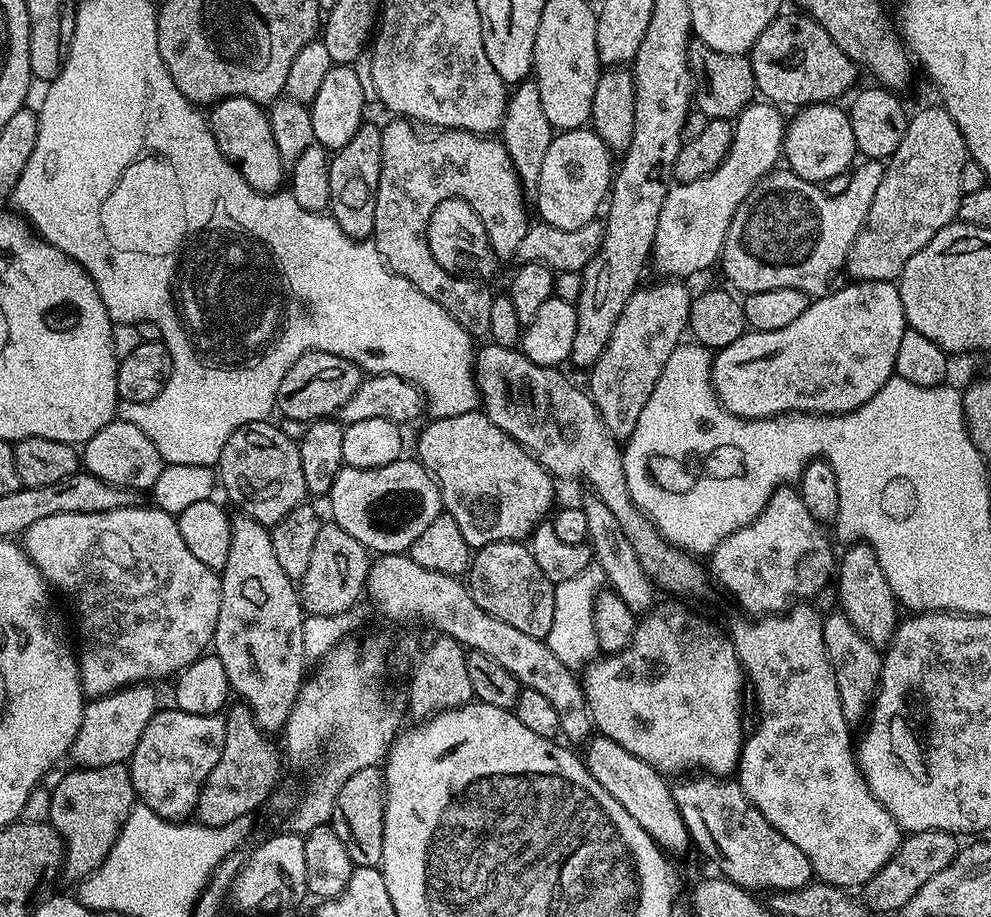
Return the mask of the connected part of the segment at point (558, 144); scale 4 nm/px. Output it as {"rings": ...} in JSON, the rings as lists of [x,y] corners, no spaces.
{"rings":[[[588,126],[557,131],[550,142],[550,150],[546,150],[546,159],[542,161],[542,175],[534,190],[534,206],[540,210],[539,219],[550,226],[558,226],[558,230],[578,230],[578,226],[586,226],[586,222],[601,215],[609,199],[613,179],[614,154],[597,132],[593,132]]]}

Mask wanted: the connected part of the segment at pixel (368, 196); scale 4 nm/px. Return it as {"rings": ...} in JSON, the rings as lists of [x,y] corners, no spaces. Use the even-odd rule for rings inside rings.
{"rings":[[[365,122],[358,134],[346,142],[346,146],[335,149],[328,161],[330,174],[330,215],[350,238],[366,240],[374,230],[374,206],[378,194],[378,178],[382,174],[381,125]]]}

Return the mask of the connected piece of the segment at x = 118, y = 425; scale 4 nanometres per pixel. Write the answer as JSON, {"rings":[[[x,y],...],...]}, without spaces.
{"rings":[[[113,418],[94,438],[82,445],[83,471],[94,474],[94,478],[102,478],[102,482],[110,482],[110,486],[131,488],[133,492],[147,493],[158,482],[158,474],[165,468],[162,454],[158,454],[158,446],[138,430],[130,422]]]}

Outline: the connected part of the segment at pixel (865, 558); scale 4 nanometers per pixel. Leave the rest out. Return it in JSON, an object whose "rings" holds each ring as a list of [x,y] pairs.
{"rings":[[[852,542],[847,545],[844,557],[838,560],[838,580],[840,576],[839,611],[850,618],[854,630],[866,638],[866,642],[877,646],[887,646],[896,632],[898,623],[898,605],[894,590],[890,590],[890,582],[886,582],[886,574],[882,574],[882,566],[878,566],[878,558],[871,546],[863,542]]]}

